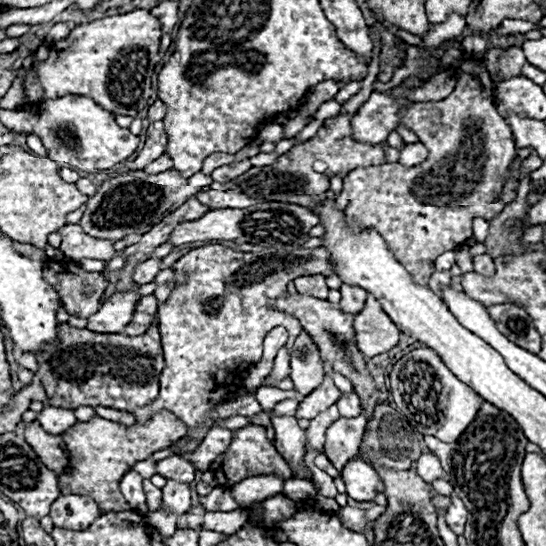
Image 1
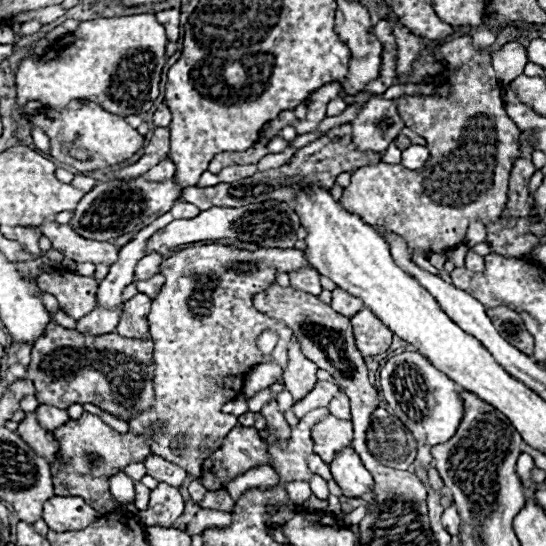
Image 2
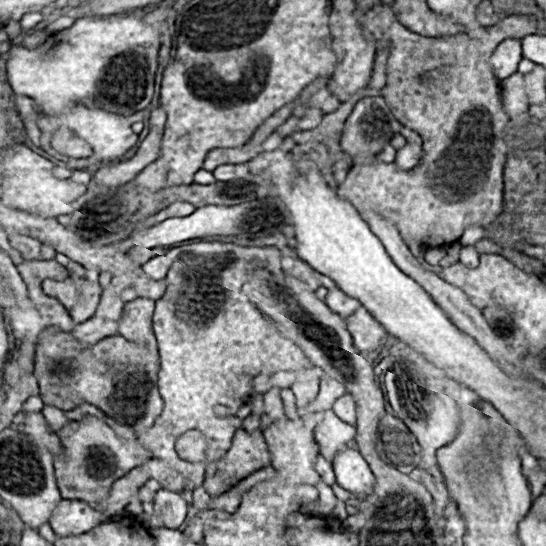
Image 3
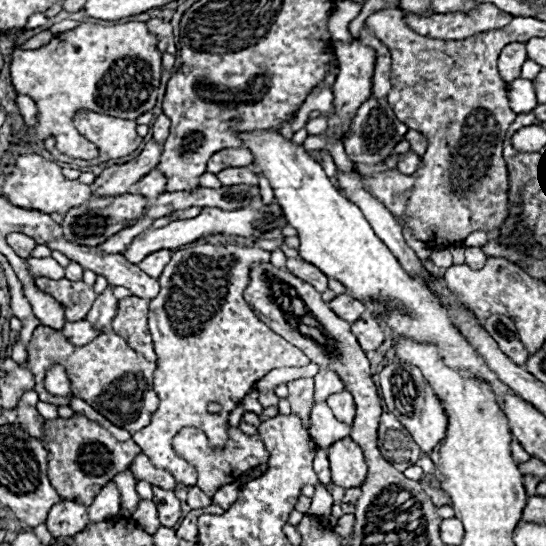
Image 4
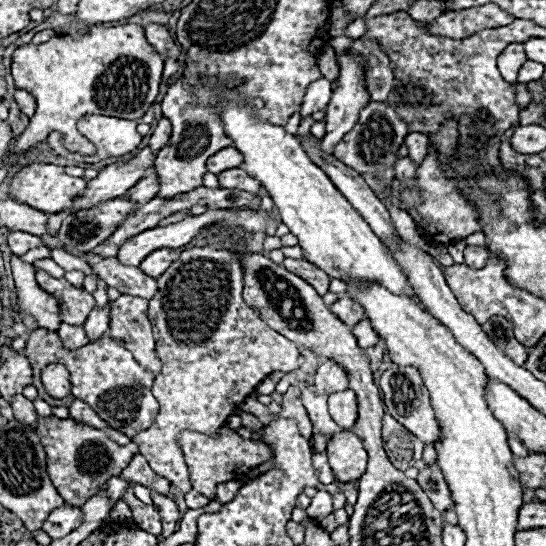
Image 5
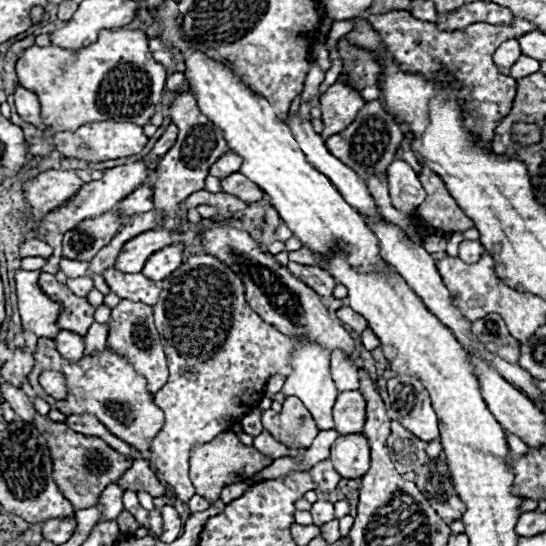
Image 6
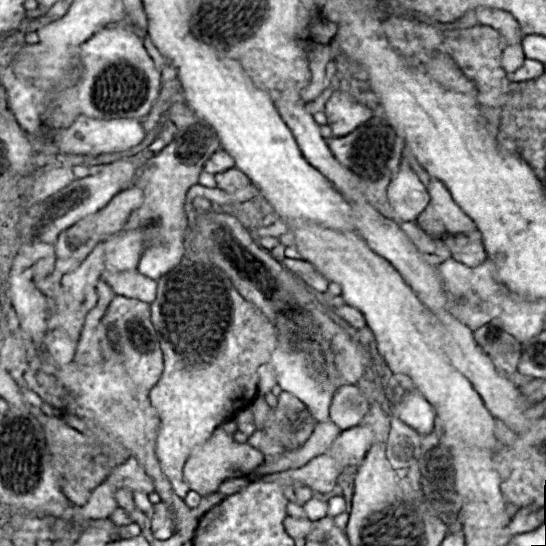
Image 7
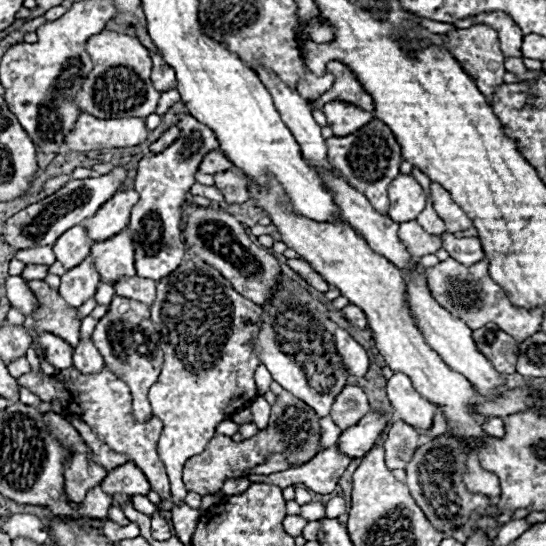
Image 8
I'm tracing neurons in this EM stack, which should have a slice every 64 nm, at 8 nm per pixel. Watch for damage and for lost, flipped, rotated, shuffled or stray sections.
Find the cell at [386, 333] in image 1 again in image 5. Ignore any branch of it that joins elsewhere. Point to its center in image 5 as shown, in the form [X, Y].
[367, 336]

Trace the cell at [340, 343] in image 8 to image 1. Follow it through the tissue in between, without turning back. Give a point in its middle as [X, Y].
[319, 401]

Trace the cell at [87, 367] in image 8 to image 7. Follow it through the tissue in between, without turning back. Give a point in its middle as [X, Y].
[88, 351]

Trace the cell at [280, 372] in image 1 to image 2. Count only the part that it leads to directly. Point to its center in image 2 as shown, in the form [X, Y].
[264, 377]

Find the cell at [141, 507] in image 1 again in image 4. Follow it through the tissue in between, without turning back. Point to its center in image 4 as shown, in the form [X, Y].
[106, 507]

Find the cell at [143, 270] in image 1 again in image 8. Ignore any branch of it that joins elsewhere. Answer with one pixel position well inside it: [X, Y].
[164, 179]

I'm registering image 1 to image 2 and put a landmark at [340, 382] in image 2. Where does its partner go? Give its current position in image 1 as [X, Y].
[347, 382]

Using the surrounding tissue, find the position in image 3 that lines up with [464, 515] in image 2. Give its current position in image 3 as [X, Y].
[469, 518]

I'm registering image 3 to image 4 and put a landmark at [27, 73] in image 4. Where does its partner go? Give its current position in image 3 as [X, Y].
[22, 70]

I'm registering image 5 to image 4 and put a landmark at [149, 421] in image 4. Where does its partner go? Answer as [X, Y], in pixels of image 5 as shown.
[149, 421]

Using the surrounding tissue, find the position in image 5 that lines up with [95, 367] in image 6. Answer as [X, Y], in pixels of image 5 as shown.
[91, 363]

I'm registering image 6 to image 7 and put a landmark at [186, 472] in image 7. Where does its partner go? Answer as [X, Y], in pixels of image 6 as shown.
[190, 476]

